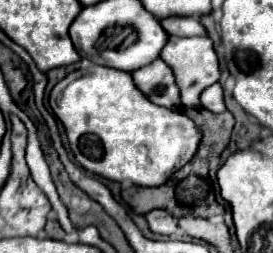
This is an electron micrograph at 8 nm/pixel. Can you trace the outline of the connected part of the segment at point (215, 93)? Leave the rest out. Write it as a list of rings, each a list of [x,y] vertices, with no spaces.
[[[214,84],[214,86],[206,88],[206,90],[202,92],[202,96],[200,96],[200,102],[202,102],[202,106],[204,106],[206,110],[216,112],[216,114],[226,110],[224,98],[222,98],[222,86],[220,86],[220,84]]]

